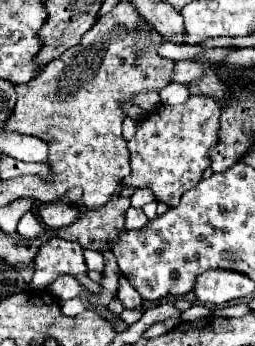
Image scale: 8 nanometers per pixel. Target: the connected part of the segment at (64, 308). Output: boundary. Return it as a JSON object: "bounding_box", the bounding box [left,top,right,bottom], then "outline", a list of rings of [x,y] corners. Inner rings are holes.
{"bounding_box":[59,298,85,316],"outline":[[[73,298],[73,300],[60,300],[59,305],[63,314],[67,316],[77,316],[85,310],[85,304],[79,300],[79,298]]]}

